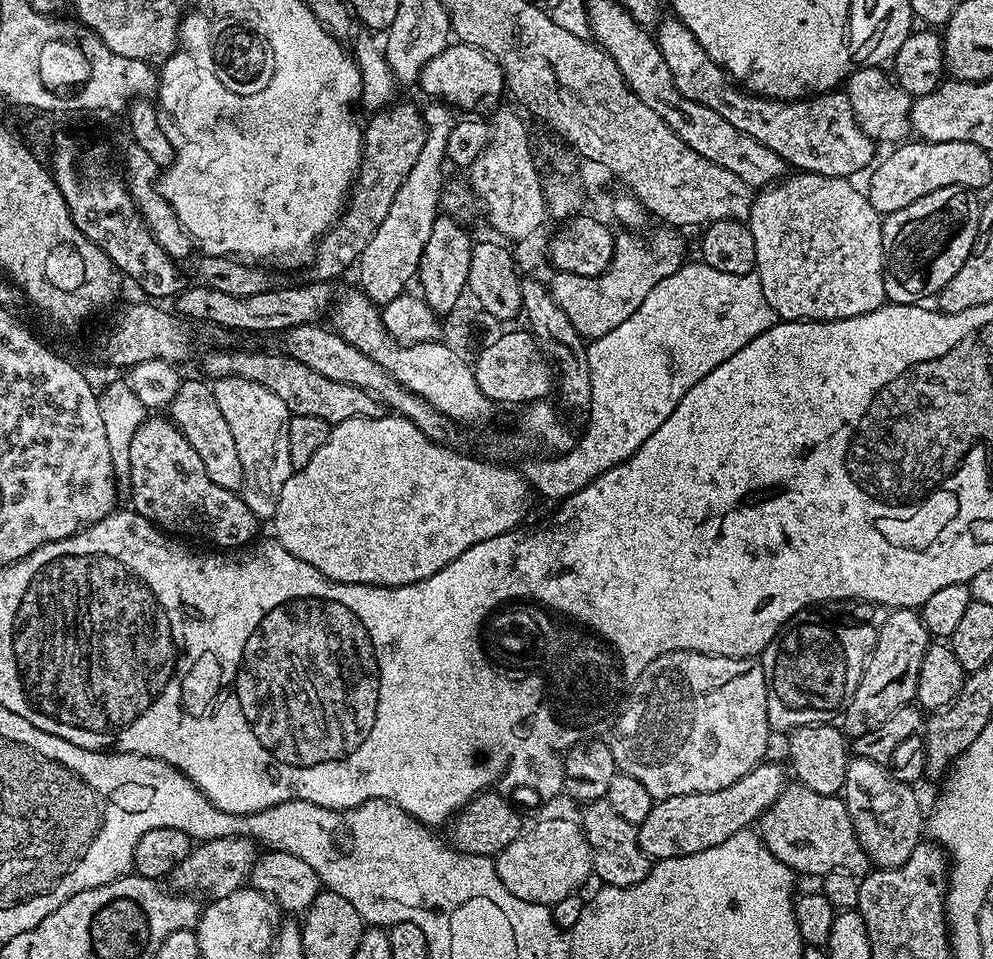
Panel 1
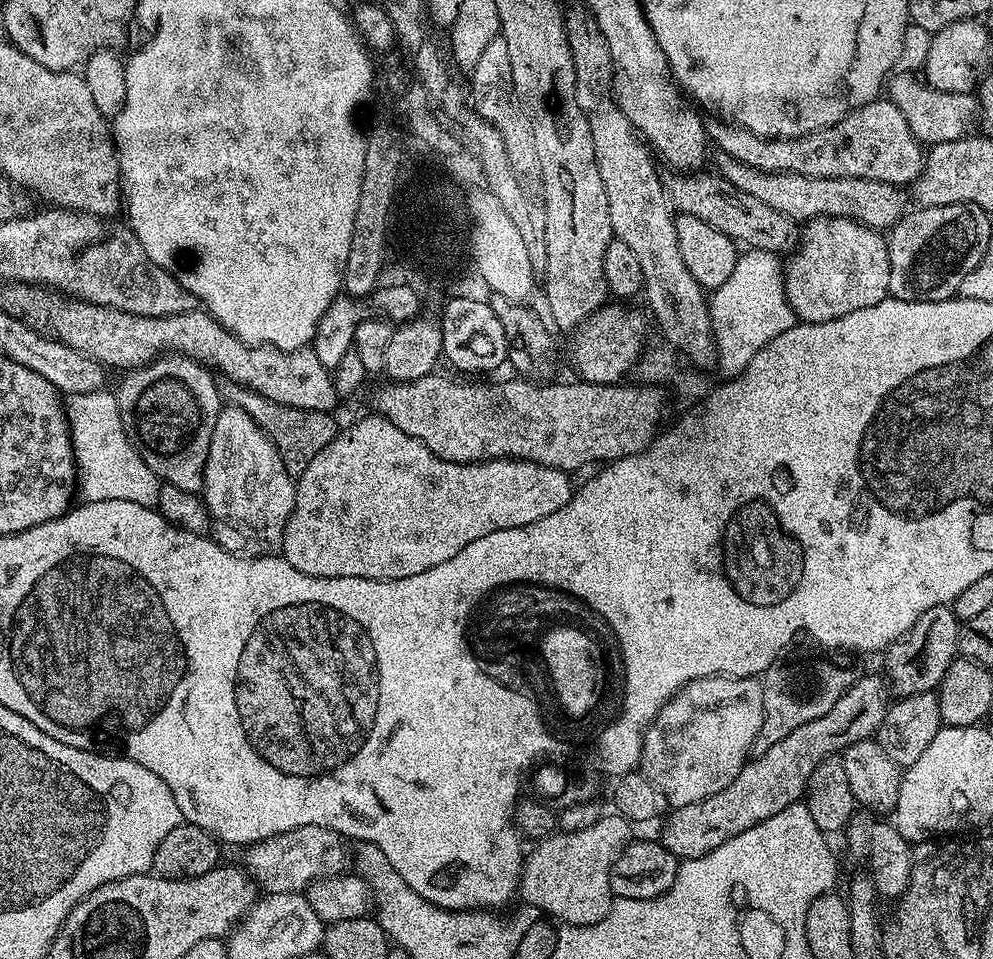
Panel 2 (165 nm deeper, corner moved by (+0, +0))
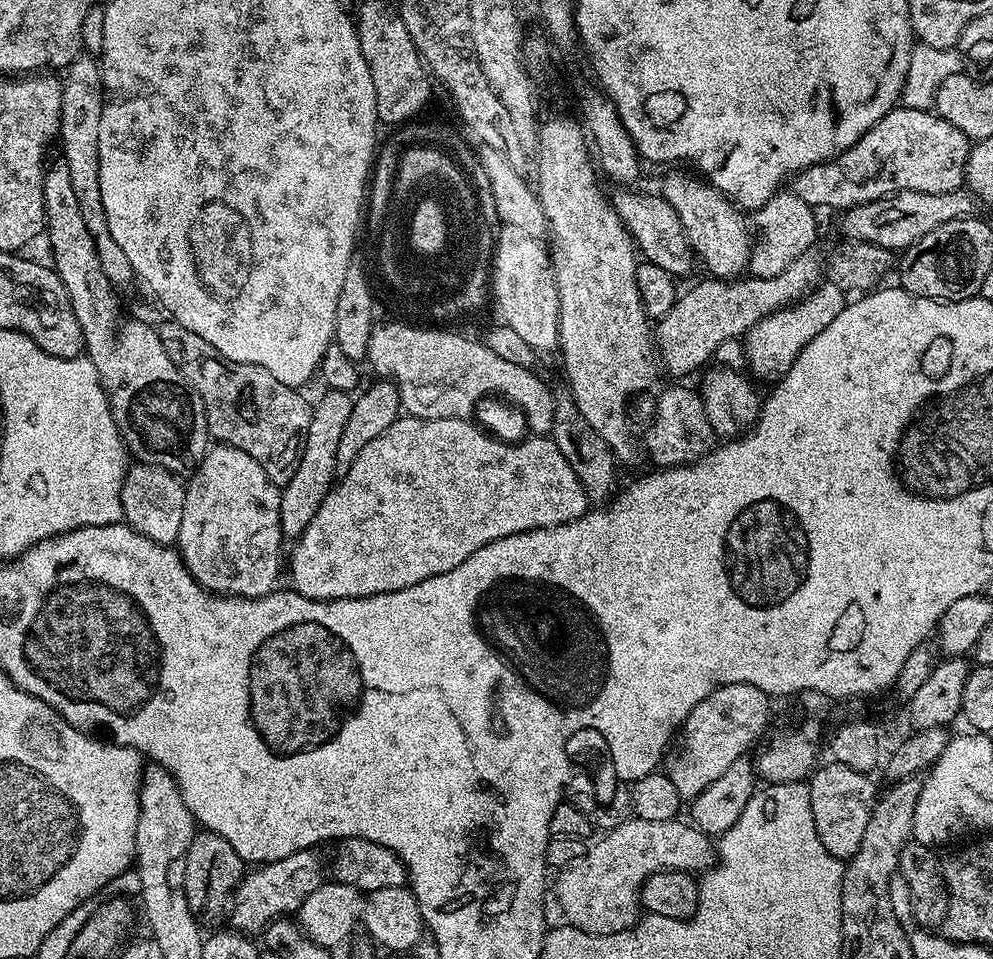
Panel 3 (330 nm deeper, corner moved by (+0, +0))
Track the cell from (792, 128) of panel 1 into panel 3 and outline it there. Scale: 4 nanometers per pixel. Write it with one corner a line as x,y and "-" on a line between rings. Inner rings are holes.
897,106
891,108
870,131
862,134
862,138
858,138
854,146
850,146
833,160
827,160
797,172
791,177
790,191
815,210
821,210
821,208
847,210
859,204
874,202
883,196
895,196
898,192
921,192
922,194
959,192
964,184
969,147
968,136
962,134
958,126
950,126
950,122
937,116
935,111

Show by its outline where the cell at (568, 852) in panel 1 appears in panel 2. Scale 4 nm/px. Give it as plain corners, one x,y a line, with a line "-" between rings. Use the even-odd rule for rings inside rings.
601,816
594,826
586,826
586,830
574,832
557,831
545,840
539,841
536,848
527,853
524,862
524,872
520,876
519,899
541,908
553,921
561,925
569,924
597,924
606,918
612,909
614,897
612,894
612,867
618,857
623,854
624,848
633,839
633,825
623,816

